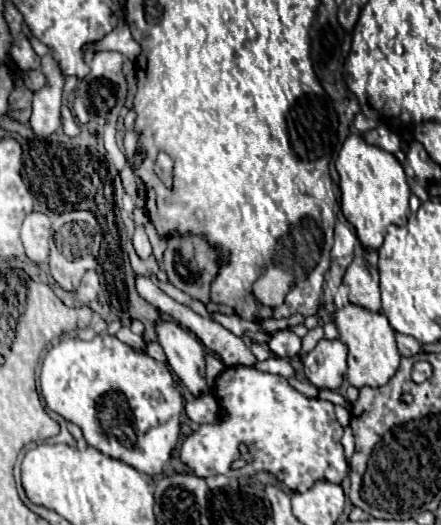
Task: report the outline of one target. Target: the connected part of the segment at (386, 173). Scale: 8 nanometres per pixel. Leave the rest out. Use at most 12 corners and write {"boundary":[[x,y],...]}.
{"boundary":[[350,136],[338,154],[340,204],[378,252],[410,218],[392,154]]}

